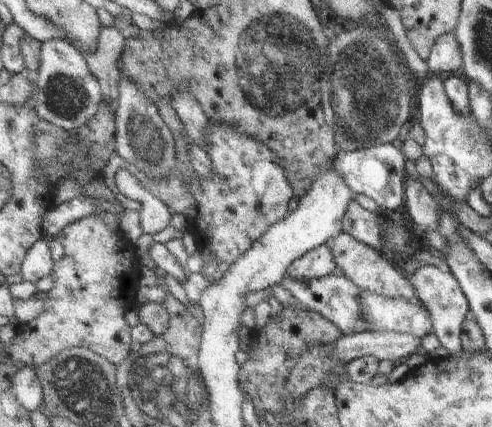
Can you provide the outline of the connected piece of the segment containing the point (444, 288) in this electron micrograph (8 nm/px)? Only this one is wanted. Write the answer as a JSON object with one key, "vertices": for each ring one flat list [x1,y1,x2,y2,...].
{"vertices":[[431,265,421,266,409,279,414,287,416,296,431,314,433,330,447,350,448,360,453,361,454,358,464,352,461,334,464,321,471,312,469,299,466,298,461,283,447,268]]}

